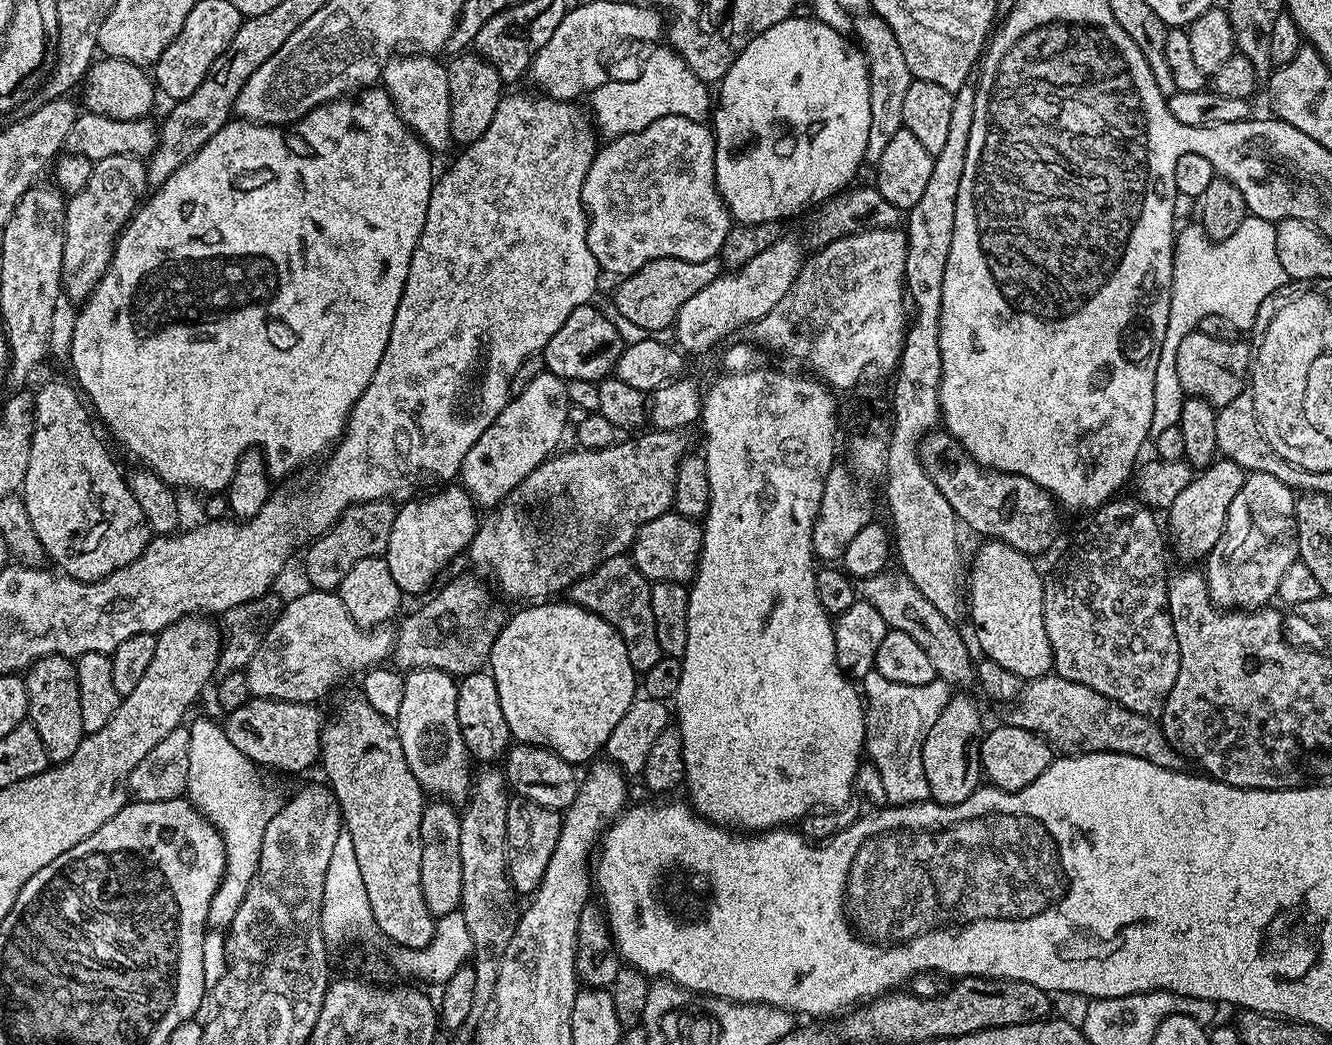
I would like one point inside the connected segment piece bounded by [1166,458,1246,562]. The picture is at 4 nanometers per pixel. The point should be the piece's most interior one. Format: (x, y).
(1196, 518)

